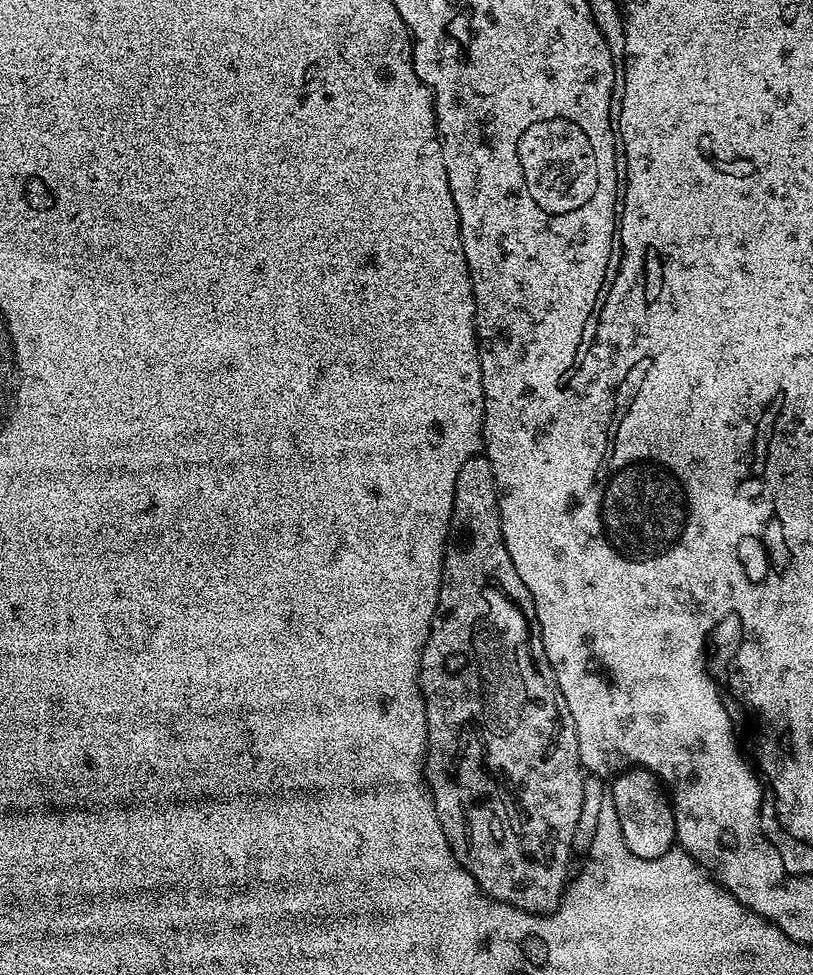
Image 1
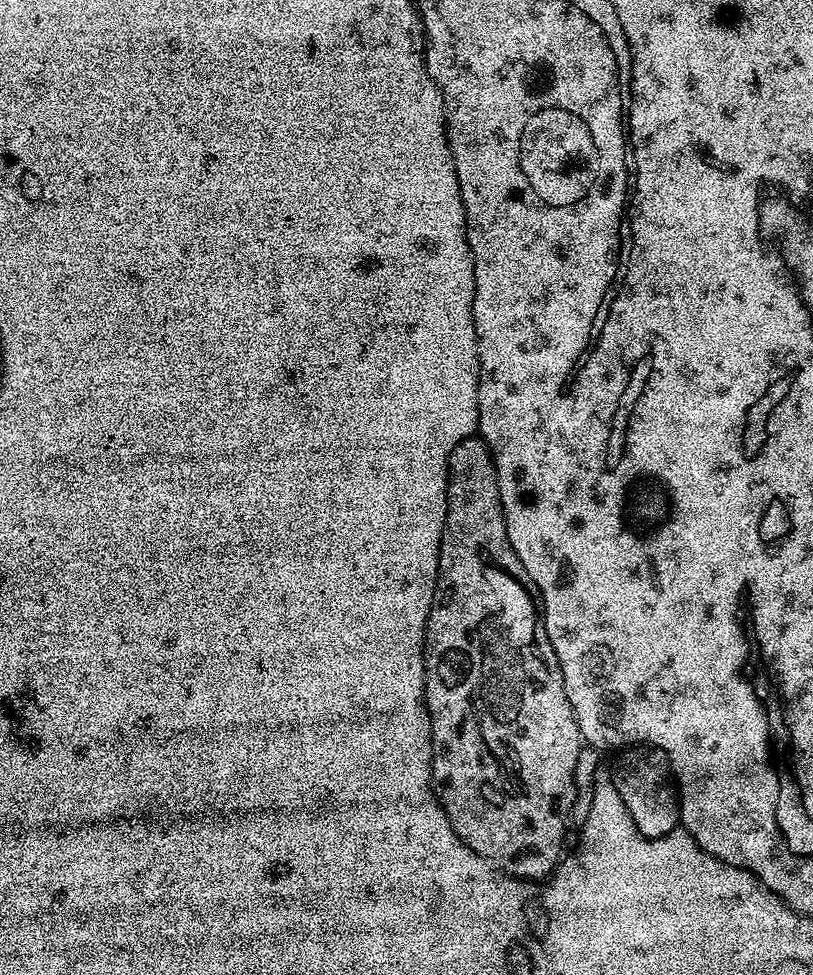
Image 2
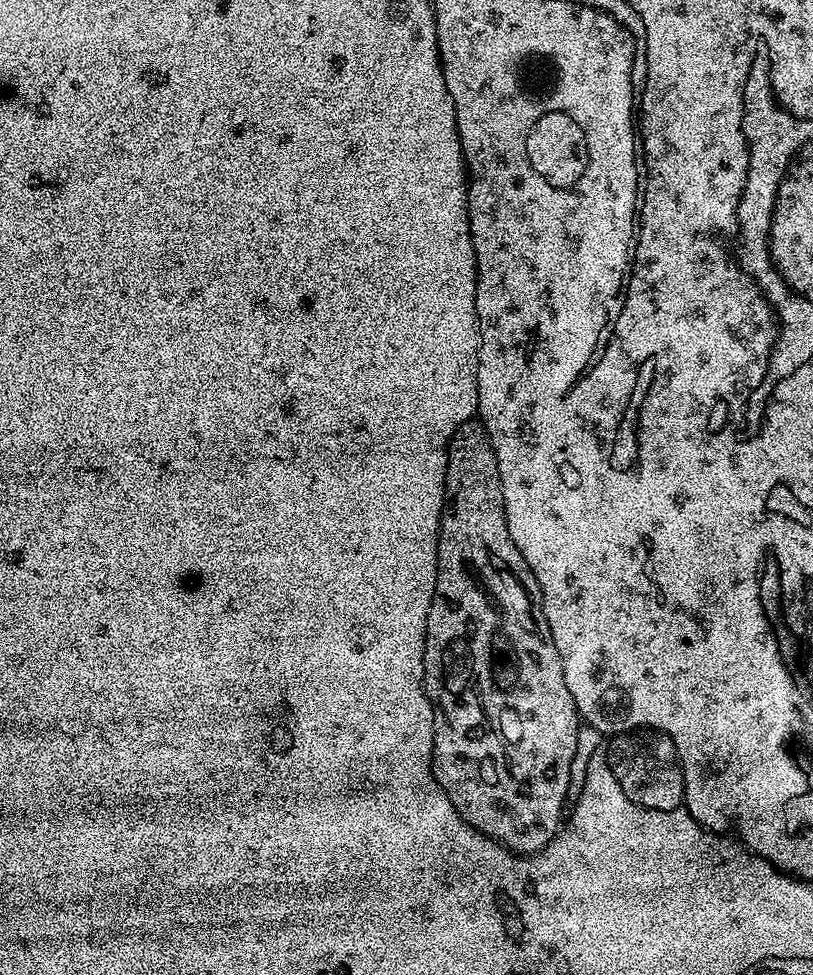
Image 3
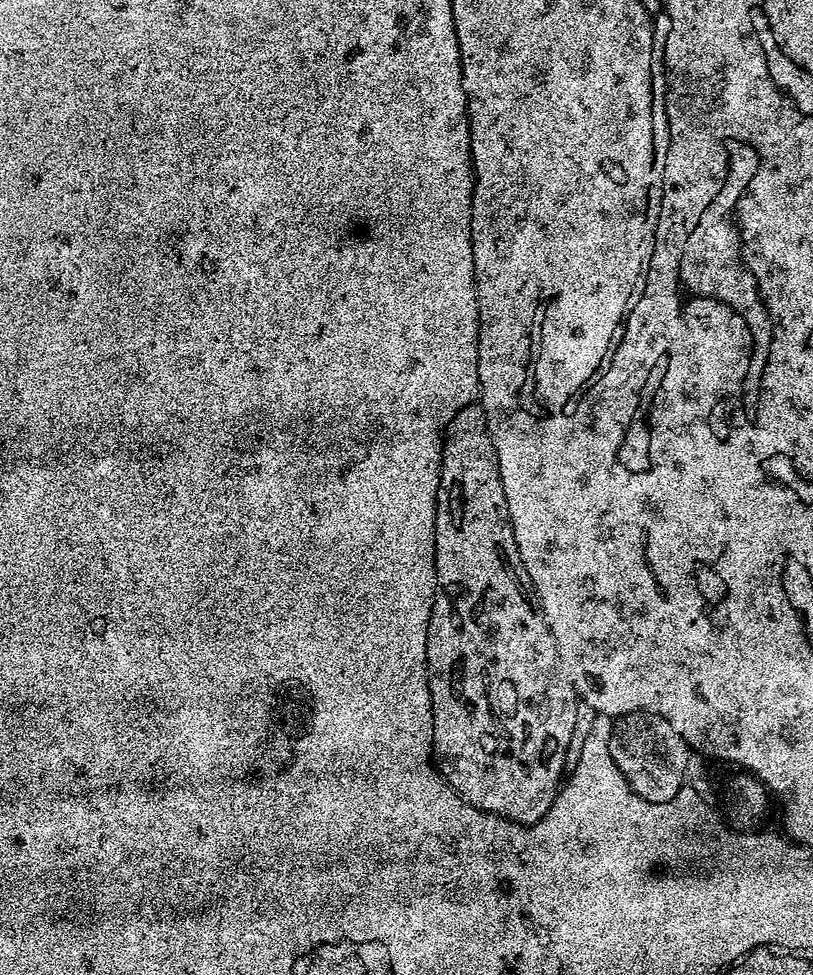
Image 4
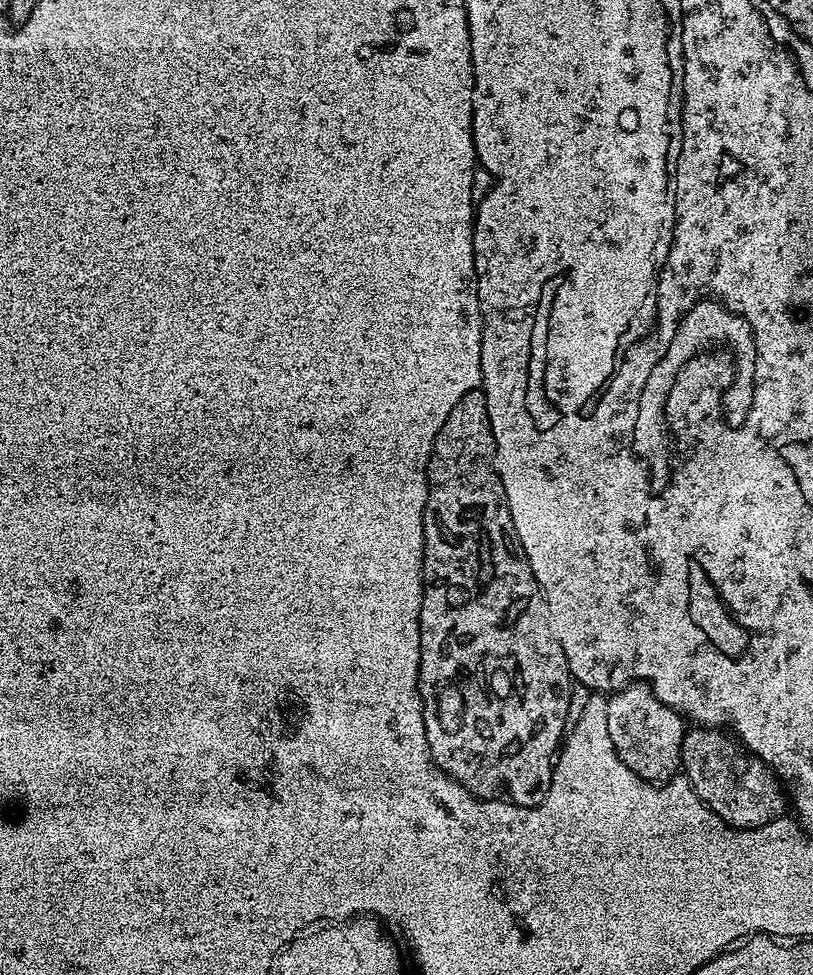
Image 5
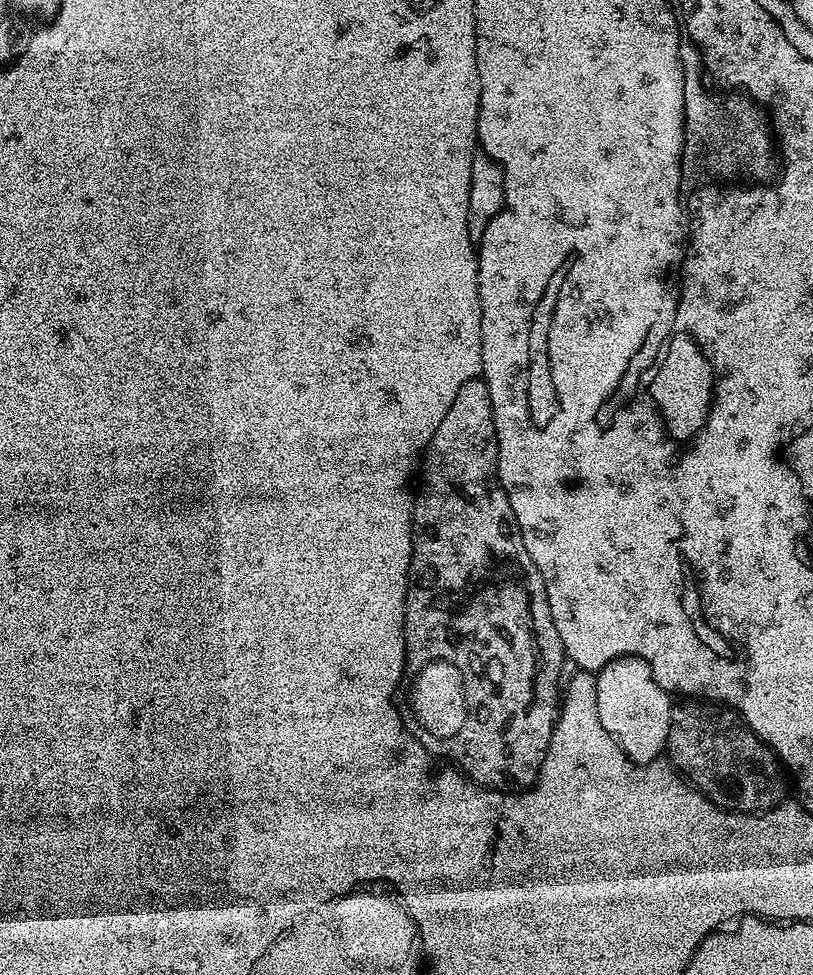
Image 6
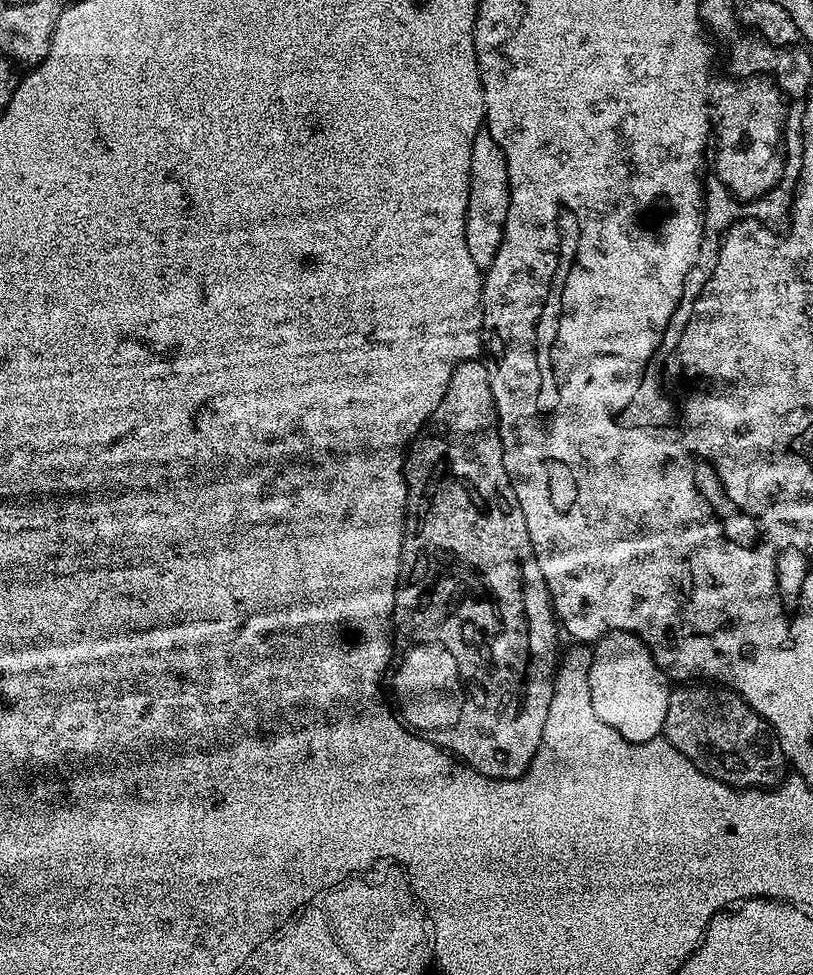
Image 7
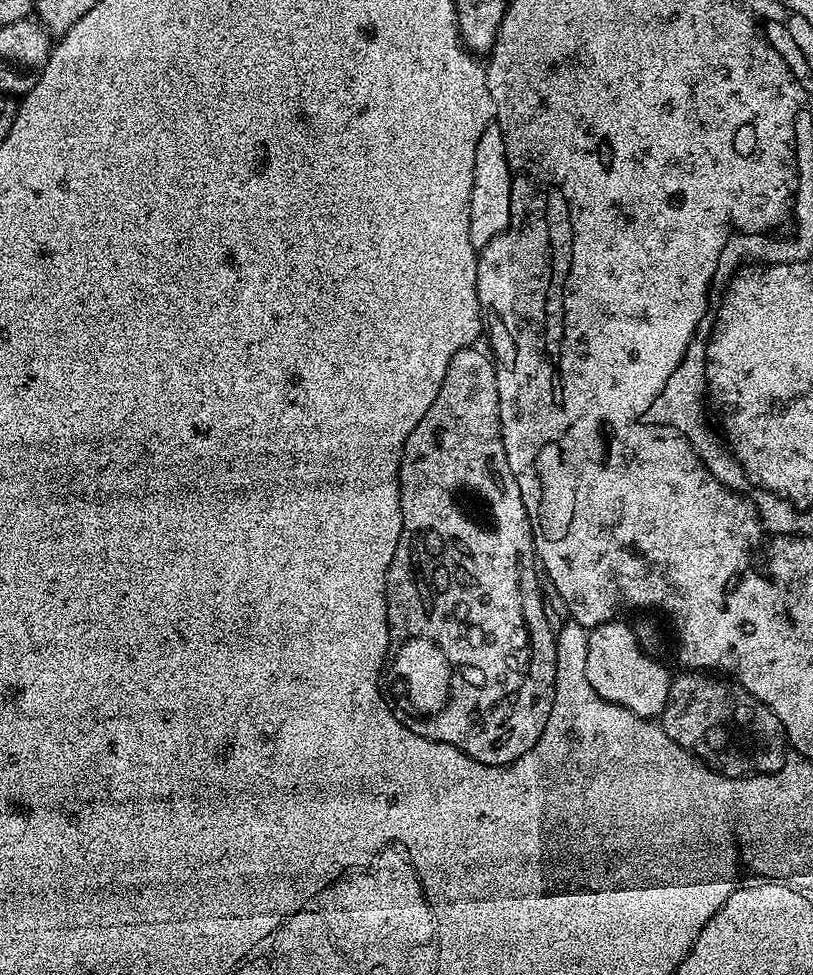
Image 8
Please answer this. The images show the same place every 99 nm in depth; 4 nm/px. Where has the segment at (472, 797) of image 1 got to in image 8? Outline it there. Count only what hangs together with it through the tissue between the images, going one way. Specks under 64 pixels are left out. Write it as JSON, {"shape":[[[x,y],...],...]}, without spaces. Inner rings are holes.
{"shape":[[[476,346],[463,348],[458,350],[458,354],[454,354],[446,370],[446,378],[442,378],[438,398],[434,398],[422,422],[418,422],[410,438],[406,438],[406,446],[400,459],[402,534],[398,538],[398,550],[394,550],[392,565],[388,567],[388,585],[384,595],[388,599],[391,648],[382,673],[382,691],[394,718],[398,718],[402,726],[414,730],[414,734],[446,742],[483,764],[503,766],[522,758],[522,754],[526,754],[526,750],[530,750],[534,742],[538,742],[538,738],[544,733],[546,718],[550,718],[556,689],[556,632],[554,624],[552,628],[544,613],[544,600],[540,597],[541,577],[538,575],[538,561],[532,543],[530,518],[522,502],[522,490],[518,490],[518,482],[510,470],[510,462],[506,462],[500,429],[496,366],[487,351],[479,352],[478,349]]]}

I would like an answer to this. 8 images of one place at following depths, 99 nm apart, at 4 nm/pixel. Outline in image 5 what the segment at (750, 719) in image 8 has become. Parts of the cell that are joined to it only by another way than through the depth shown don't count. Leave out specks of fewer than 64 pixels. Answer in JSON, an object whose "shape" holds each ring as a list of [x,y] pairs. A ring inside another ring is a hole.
{"shape":[[[707,726],[689,727],[684,733],[680,751],[680,768],[692,789],[698,794],[700,801],[710,805],[712,811],[718,814],[718,818],[725,820],[731,827],[757,828],[785,815],[786,789],[783,783],[768,764],[762,762],[762,758],[758,758],[753,752],[748,751],[745,744],[741,744],[735,735],[729,734],[727,731]]]}

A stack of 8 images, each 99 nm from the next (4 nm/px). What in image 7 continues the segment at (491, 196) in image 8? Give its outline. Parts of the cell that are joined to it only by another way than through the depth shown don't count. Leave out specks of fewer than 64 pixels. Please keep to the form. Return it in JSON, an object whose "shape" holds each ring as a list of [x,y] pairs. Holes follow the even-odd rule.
{"shape":[[[486,128],[475,135],[470,154],[470,195],[467,199],[466,246],[474,266],[481,272],[493,264],[500,244],[504,239],[506,215],[509,213],[509,170],[505,152]]]}

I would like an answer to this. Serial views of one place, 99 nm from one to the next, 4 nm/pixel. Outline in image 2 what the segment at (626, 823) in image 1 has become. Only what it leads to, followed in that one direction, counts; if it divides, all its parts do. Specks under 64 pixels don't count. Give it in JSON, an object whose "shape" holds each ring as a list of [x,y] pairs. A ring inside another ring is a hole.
{"shape":[[[628,746],[617,756],[616,765],[610,768],[612,781],[622,802],[626,802],[626,810],[630,810],[634,826],[648,840],[662,839],[680,824],[678,789],[666,754],[661,748]]]}

